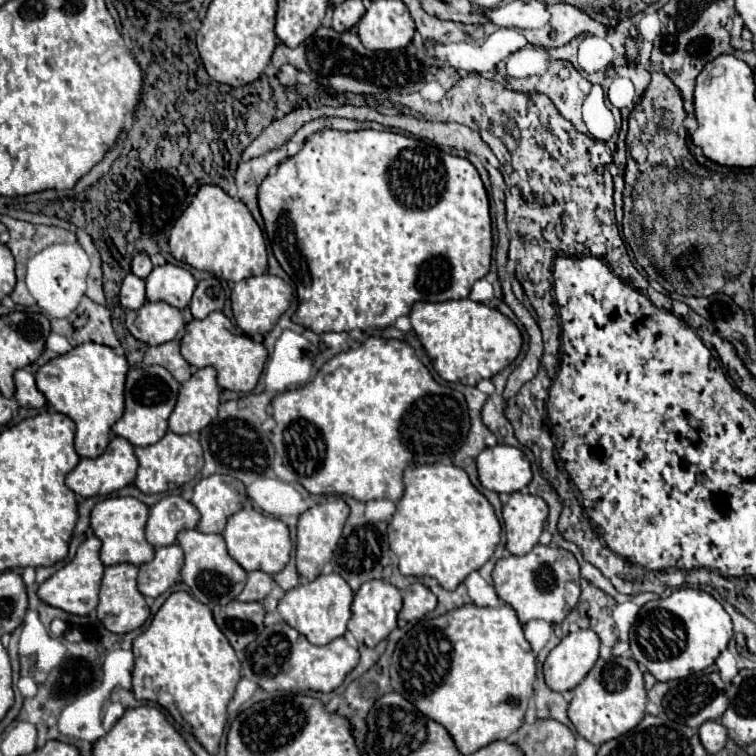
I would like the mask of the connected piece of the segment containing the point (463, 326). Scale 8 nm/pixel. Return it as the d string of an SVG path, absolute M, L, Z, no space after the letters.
M470 298L448 302L416 302L410 320L440 378L464 386L476 386L480 380L492 378L504 370L516 360L524 342L520 328L508 316Z

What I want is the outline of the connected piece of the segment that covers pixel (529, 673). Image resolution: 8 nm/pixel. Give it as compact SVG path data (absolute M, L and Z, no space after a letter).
M466 604L442 616L424 618L414 624L394 648L390 678L394 692L412 702L424 716L442 724L462 754L472 754L494 740L506 740L522 726L528 700L532 698L536 670L534 654L524 638L522 624L508 604L496 608Z

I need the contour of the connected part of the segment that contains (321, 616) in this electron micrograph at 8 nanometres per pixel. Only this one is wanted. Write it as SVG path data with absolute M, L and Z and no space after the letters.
M320 574L310 582L302 582L296 588L288 590L284 598L278 602L278 612L284 622L304 634L312 644L328 644L338 636L344 636L346 624L350 620L350 604L354 592L350 586L340 578L340 574Z

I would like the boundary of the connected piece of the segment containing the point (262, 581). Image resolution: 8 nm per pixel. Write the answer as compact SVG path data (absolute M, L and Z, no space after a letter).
M256 570L256 572L250 572L248 574L248 582L242 590L242 594L238 596L240 602L262 602L270 590L274 588L274 576L272 574L266 574L262 570Z

